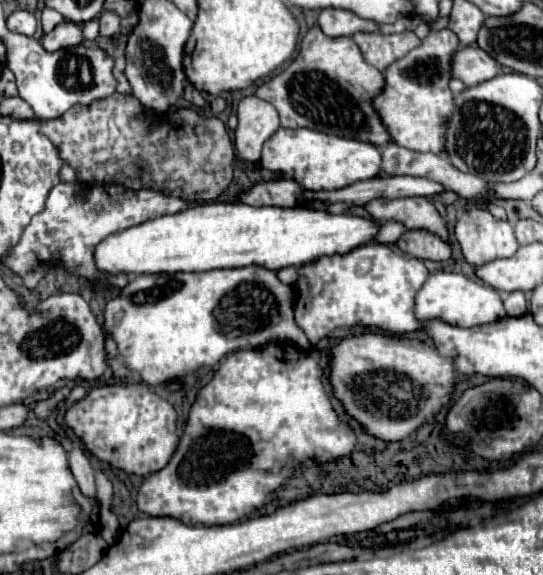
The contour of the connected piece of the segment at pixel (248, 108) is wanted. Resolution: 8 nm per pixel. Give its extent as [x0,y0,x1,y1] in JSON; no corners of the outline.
[234,95,280,161]

